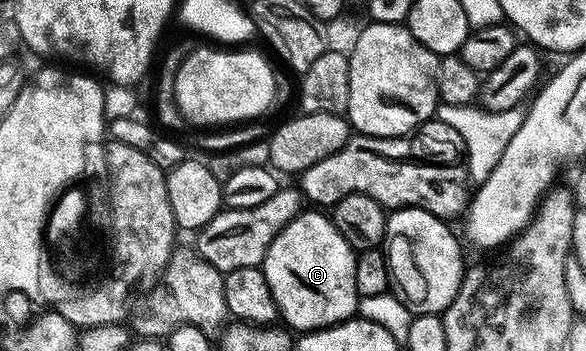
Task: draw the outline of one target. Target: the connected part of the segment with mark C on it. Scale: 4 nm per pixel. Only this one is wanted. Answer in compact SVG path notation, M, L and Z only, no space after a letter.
M316 209L301 210L274 237L262 264L279 318L285 319L296 333L320 331L353 318L358 311L354 285L356 257L357 252L338 233L327 214Z

